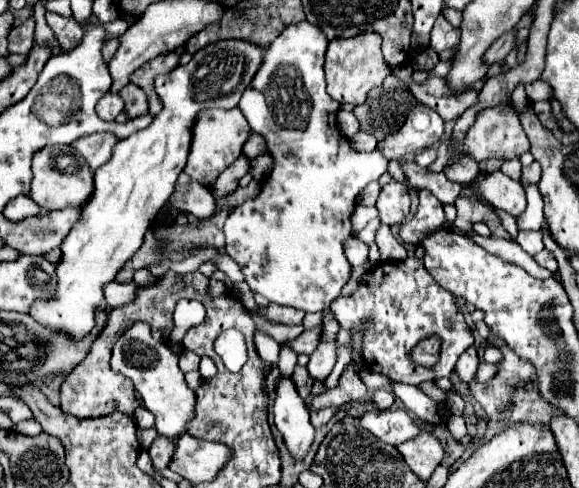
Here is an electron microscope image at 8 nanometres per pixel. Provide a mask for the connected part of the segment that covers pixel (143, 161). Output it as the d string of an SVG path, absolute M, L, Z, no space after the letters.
M222 40L216 44L208 44L206 48L198 50L194 58L186 66L178 66L172 74L164 74L156 78L156 92L160 94L160 100L164 104L162 112L152 120L152 124L140 132L134 132L132 136L120 140L116 144L116 150L112 158L94 170L94 190L84 206L80 206L80 218L60 244L60 260L56 264L56 276L58 286L56 294L50 298L34 300L30 308L30 316L44 328L64 332L74 342L82 340L90 330L96 326L96 312L104 312L108 308L104 298L104 286L114 280L114 276L120 272L124 262L142 246L146 230L154 224L160 208L168 202L174 182L178 174L186 166L188 158L188 146L190 146L190 130L192 130L192 118L202 108L234 108L238 106L238 100L242 92L252 82L260 58L264 50L258 46L252 46L248 42L240 40Z

